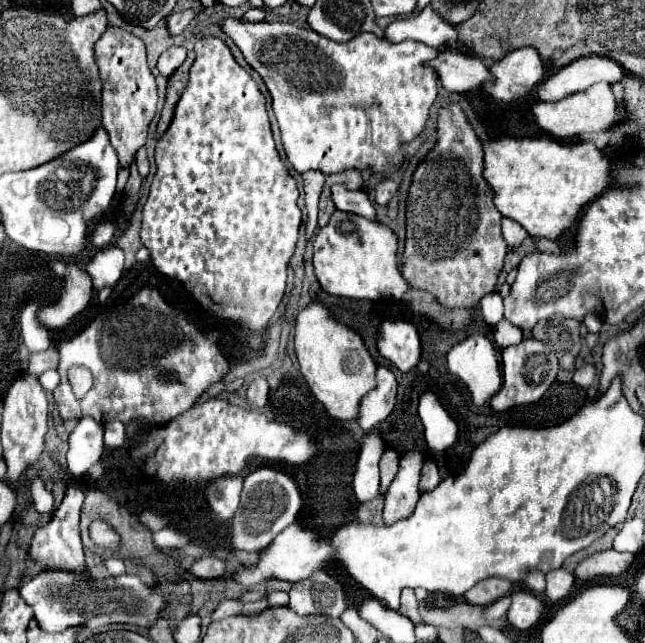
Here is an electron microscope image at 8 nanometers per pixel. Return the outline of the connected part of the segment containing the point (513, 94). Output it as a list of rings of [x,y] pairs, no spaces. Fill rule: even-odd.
[[[521,47],[509,51],[503,59],[489,67],[493,81],[487,85],[487,93],[497,101],[515,101],[525,97],[535,85],[543,81],[543,61],[533,47]]]

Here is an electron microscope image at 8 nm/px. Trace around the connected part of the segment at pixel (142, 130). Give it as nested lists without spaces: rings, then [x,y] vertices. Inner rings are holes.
[[[107,27],[95,45],[95,53],[103,79],[103,129],[119,155],[121,167],[131,167],[135,153],[147,143],[149,123],[157,111],[157,83],[153,73],[147,69],[143,41],[129,31]]]

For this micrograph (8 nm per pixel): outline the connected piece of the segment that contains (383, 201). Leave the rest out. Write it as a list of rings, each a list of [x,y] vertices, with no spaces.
[[[383,179],[377,183],[375,187],[375,203],[387,207],[387,203],[391,201],[391,197],[397,193],[397,183],[393,179]]]

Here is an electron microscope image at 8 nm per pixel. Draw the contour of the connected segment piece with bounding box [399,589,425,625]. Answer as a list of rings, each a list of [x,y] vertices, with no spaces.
[[[405,589],[405,591],[401,593],[401,607],[399,607],[399,613],[405,615],[405,617],[409,617],[409,619],[413,621],[413,625],[421,625],[421,623],[425,623],[419,616],[417,599],[414,590],[412,589]]]

